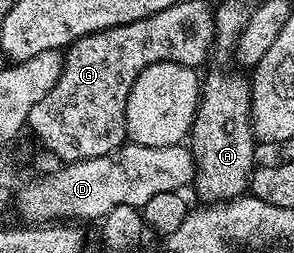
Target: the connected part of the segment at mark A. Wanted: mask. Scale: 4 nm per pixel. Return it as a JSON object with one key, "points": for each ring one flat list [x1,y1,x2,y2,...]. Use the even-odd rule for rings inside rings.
{"points":[[216,66,208,75,203,75,200,102,192,121,190,149,196,160,194,187,204,204,241,197,249,189,252,172,258,166,258,143,252,130,252,83,247,73,233,66]]}

